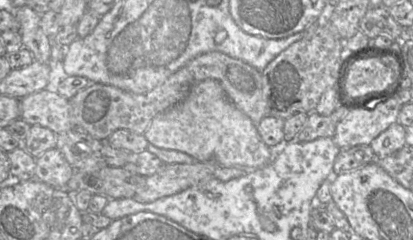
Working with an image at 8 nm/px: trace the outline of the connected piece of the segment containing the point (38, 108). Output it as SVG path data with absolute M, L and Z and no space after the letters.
M46 88L20 99L20 118L32 125L40 125L51 129L56 134L75 129L69 100L58 92Z

